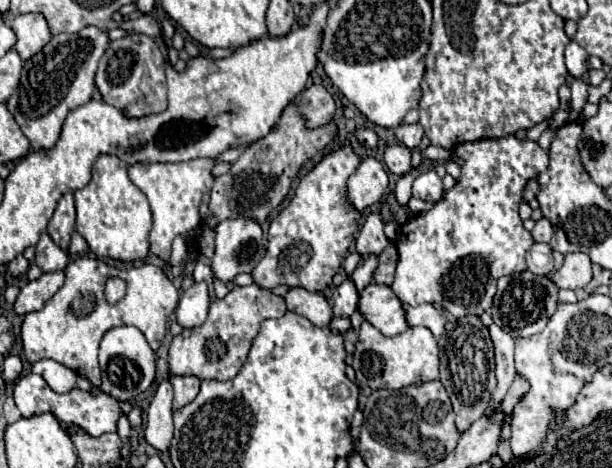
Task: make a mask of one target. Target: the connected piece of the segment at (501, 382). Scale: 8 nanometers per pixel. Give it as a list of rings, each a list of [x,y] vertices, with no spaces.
[[[494,323],[488,327],[490,331],[490,339],[494,343],[494,359],[496,359],[496,379],[498,379],[498,387],[492,393],[490,405],[486,409],[486,413],[492,413],[500,407],[500,399],[506,395],[506,391],[510,389],[514,375],[516,375],[516,367],[514,367],[514,339],[504,333],[500,327],[496,327]]]

